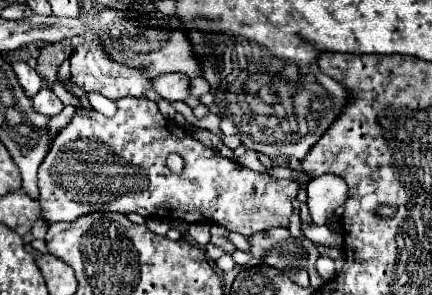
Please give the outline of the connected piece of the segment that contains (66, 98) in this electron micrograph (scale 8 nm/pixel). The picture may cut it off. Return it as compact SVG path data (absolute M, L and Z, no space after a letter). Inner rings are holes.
M53 83L51 89L64 105L71 105L77 109L81 108L79 98L71 95L60 83Z

